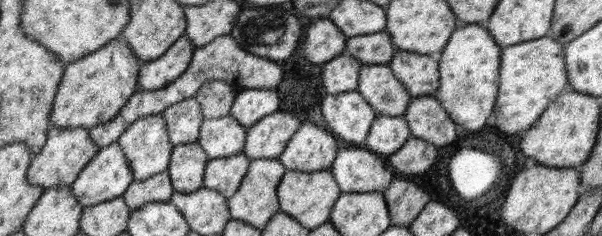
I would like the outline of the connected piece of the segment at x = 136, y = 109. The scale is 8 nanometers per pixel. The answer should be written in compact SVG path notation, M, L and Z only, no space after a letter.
M230 35L215 37L209 44L196 46L193 51L190 65L186 71L177 77L172 83L164 88L156 90L138 89L134 95L122 106L118 115L105 122L104 124L95 125L88 129L90 140L98 146L104 148L114 144L122 137L122 133L130 127L137 119L142 116L161 114L169 105L177 104L188 98L194 98L195 93L207 81L220 80L234 86L237 90L241 89L272 89L276 90L278 83L284 79L282 71L282 62L269 60L260 57L258 54L250 53Z

